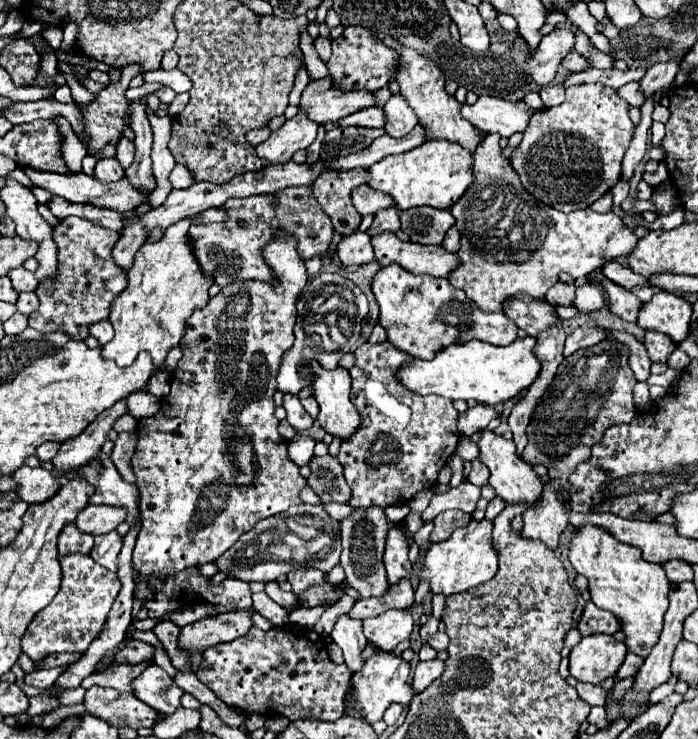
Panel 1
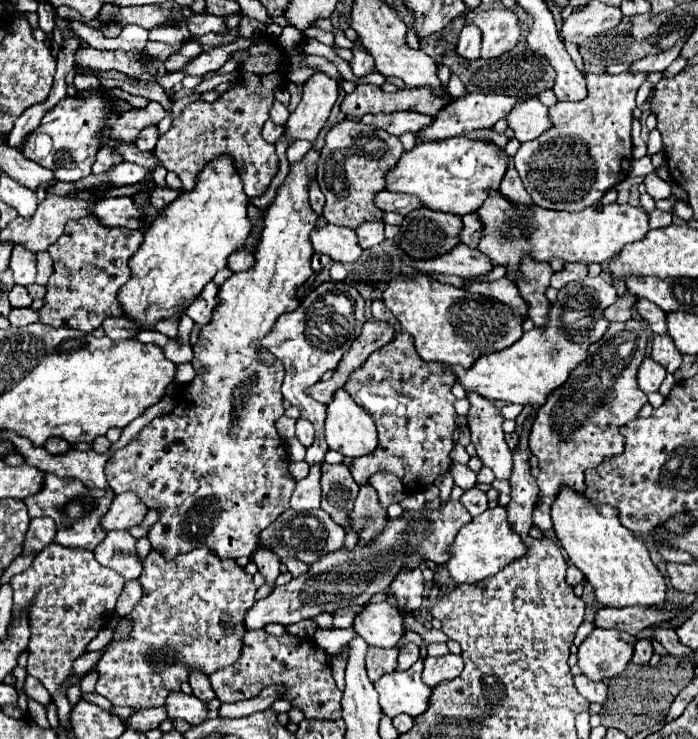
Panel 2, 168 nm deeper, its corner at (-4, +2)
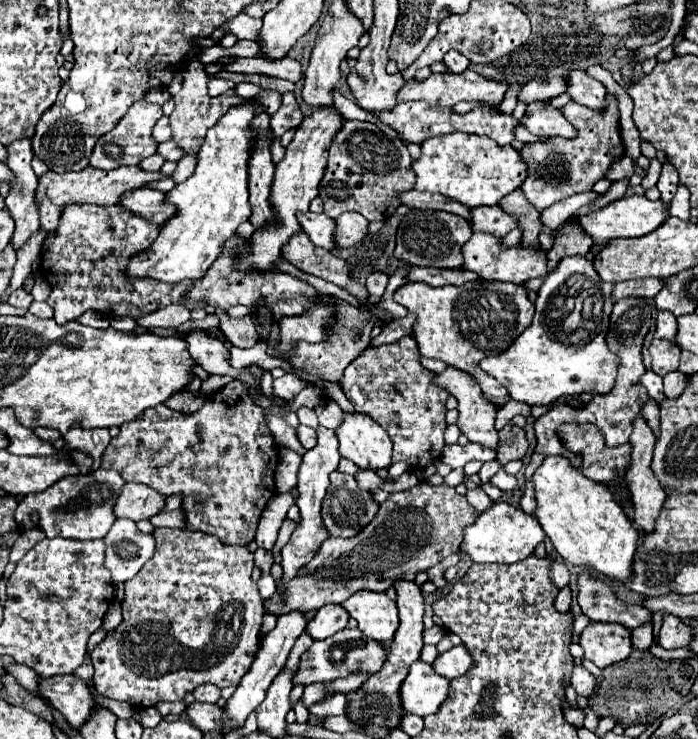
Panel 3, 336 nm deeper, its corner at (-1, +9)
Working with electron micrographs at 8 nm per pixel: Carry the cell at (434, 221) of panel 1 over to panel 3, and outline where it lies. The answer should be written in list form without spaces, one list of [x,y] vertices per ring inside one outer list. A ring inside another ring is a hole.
[[[411,209],[399,229],[397,229],[397,247],[395,247],[395,257],[399,261],[405,261],[409,265],[417,267],[445,267],[445,269],[457,269],[463,267],[463,257],[461,247],[463,243],[473,235],[469,221],[447,213],[447,211],[419,211]]]

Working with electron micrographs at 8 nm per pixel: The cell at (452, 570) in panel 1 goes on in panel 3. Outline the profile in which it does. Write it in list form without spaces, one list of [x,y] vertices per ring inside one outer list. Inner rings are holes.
[[[497,501],[487,511],[481,511],[475,523],[465,529],[465,539],[459,553],[467,555],[473,563],[517,563],[531,555],[543,539],[545,533],[533,515],[509,503]]]

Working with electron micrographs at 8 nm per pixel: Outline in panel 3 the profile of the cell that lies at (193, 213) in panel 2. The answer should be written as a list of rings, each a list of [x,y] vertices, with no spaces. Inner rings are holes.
[[[251,103],[251,105],[239,105],[239,107],[231,107],[229,113],[225,113],[221,117],[221,121],[217,121],[215,127],[211,127],[207,131],[205,143],[197,153],[197,167],[195,173],[185,181],[175,185],[175,189],[171,189],[165,197],[167,203],[175,205],[175,217],[167,219],[161,225],[159,237],[153,241],[153,245],[137,255],[131,255],[129,263],[127,263],[127,277],[135,279],[135,277],[151,277],[157,281],[165,281],[165,283],[179,283],[185,279],[199,279],[203,277],[203,273],[207,273],[207,269],[211,267],[211,263],[219,257],[219,253],[223,253],[223,245],[235,235],[235,229],[245,223],[251,217],[251,205],[249,205],[249,193],[247,193],[247,159],[249,159],[249,147],[251,147],[251,137],[247,133],[247,125],[253,119],[253,115],[257,111],[263,111],[263,107],[259,103]]]

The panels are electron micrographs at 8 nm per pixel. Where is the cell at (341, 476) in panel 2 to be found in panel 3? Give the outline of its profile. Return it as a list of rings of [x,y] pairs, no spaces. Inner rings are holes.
[[[341,471],[331,473],[331,485],[323,499],[323,523],[329,535],[353,537],[357,535],[377,513],[379,505],[373,503],[371,493],[361,491],[353,475]]]

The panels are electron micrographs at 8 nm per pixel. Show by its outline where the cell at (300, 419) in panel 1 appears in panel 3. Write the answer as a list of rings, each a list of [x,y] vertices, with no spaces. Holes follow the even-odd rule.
[[[299,425],[297,427],[297,437],[301,441],[301,445],[305,449],[311,449],[315,443],[317,443],[317,435],[315,435],[315,429],[313,427],[307,427],[307,425]]]

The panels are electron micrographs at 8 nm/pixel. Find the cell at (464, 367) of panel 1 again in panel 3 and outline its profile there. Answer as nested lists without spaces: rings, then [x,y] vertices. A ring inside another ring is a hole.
[[[565,257],[555,273],[545,277],[545,283],[539,289],[535,301],[533,323],[513,341],[513,345],[503,351],[503,355],[485,357],[483,370],[495,377],[515,401],[529,405],[549,405],[559,397],[579,395],[583,401],[589,401],[597,393],[607,393],[617,377],[617,357],[607,349],[605,335],[609,329],[609,317],[613,309],[611,299],[613,283],[603,283],[595,267],[585,257]]]

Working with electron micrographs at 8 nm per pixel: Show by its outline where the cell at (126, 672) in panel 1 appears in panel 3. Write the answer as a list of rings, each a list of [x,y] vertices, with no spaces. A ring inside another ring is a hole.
[[[155,529],[153,531],[155,537],[155,553],[151,557],[151,561],[147,561],[147,565],[143,565],[143,569],[125,583],[125,599],[123,599],[123,633],[121,629],[113,629],[107,633],[107,637],[95,647],[91,661],[95,667],[95,675],[93,675],[93,685],[95,689],[109,699],[117,699],[117,701],[125,701],[137,709],[145,709],[145,707],[153,707],[159,701],[181,701],[183,695],[187,691],[193,691],[197,685],[201,683],[213,683],[217,687],[229,687],[229,685],[237,685],[241,681],[241,677],[247,673],[247,669],[253,663],[255,651],[257,651],[257,639],[259,639],[259,631],[261,631],[261,617],[263,617],[263,599],[259,595],[259,587],[257,583],[251,579],[251,569],[253,569],[253,553],[247,547],[239,547],[239,545],[223,545],[217,537],[201,533],[201,531],[185,531],[185,529]]]

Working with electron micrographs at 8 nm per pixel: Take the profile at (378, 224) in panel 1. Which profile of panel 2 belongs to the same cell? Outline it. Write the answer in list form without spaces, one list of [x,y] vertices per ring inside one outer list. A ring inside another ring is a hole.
[[[380,220],[378,222],[364,222],[354,232],[358,236],[360,248],[366,250],[366,248],[372,248],[384,240],[384,222],[380,222]]]

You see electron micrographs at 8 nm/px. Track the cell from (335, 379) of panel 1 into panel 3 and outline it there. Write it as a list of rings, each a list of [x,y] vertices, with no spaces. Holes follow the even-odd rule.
[[[343,411],[341,425],[335,429],[341,457],[351,459],[361,469],[387,469],[391,465],[391,439],[373,417]]]

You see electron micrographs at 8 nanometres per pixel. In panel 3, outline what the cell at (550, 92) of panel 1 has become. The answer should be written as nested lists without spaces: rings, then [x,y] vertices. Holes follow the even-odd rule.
[[[567,71],[567,93],[573,101],[587,105],[591,109],[603,109],[605,107],[605,87],[603,83],[589,77],[585,71]]]

